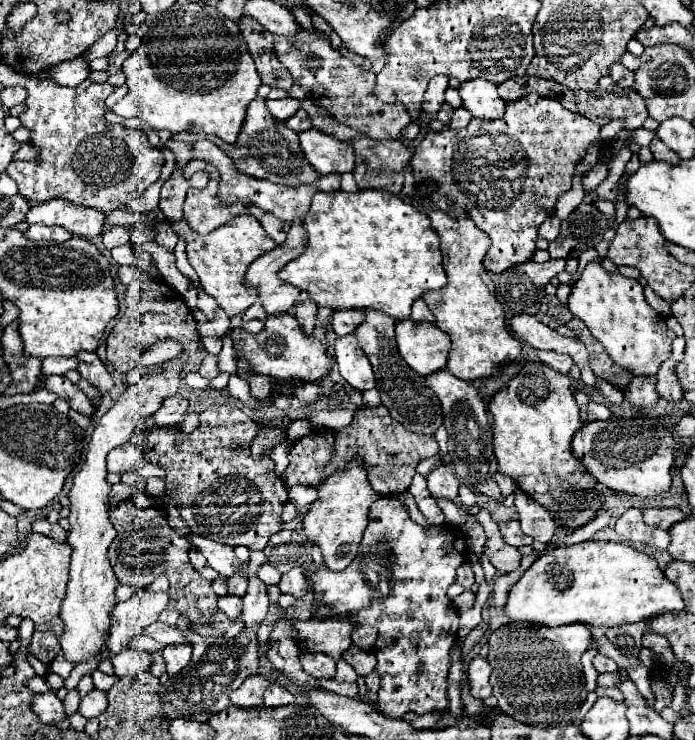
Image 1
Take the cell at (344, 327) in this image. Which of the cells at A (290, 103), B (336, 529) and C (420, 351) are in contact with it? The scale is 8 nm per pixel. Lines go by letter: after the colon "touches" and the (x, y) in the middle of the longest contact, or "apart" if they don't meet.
A: apart
B: apart
C: apart

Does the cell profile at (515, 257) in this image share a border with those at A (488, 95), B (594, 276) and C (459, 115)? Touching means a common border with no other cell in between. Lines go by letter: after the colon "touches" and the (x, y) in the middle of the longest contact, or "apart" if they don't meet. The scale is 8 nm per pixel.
A: touches (493, 119)
B: apart
C: touches (460, 128)

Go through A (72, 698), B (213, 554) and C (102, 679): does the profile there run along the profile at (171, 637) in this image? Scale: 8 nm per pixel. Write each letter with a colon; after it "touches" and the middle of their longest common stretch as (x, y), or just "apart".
A: apart
B: apart
C: apart

